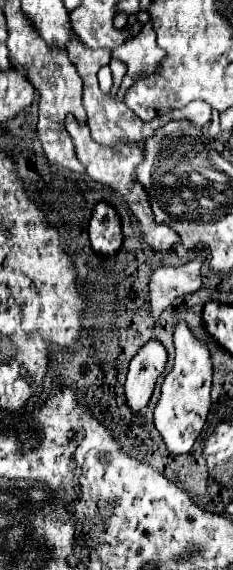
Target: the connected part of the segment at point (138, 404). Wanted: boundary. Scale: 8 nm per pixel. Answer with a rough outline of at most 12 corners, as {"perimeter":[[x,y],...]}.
{"perimeter":[[149,340],[131,360],[125,396],[131,410],[149,404],[167,350]]}

